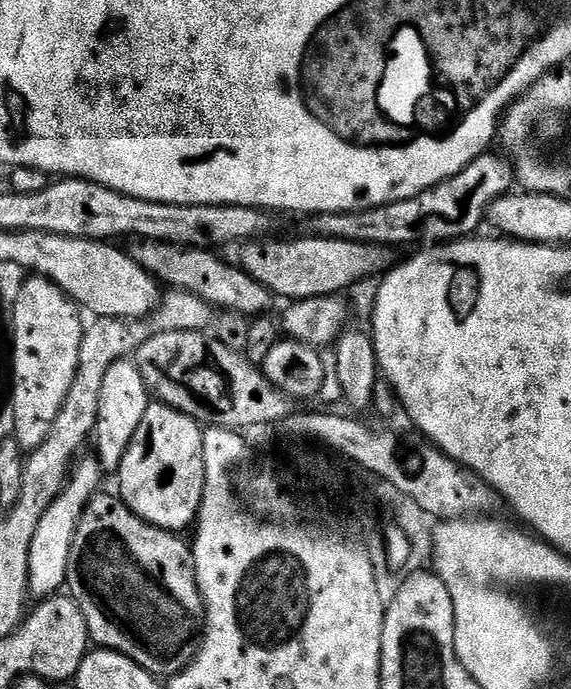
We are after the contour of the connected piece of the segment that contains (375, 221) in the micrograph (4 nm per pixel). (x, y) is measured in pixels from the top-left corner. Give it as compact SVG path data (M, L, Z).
M485 154L470 162L458 174L438 182L432 188L414 194L414 198L399 200L393 204L383 204L377 208L361 208L358 212L322 212L315 217L315 235L328 236L331 240L353 240L367 244L383 244L397 246L396 244L420 244L435 246L449 240L463 240L471 237L485 223L488 207L500 196L507 196L514 188L514 173L512 161L503 155L492 156Z

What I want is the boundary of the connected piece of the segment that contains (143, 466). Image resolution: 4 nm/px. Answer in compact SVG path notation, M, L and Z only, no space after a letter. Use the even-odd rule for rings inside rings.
M157 400L149 403L116 473L120 499L148 524L183 533L197 521L204 497L203 449L204 434L199 421Z

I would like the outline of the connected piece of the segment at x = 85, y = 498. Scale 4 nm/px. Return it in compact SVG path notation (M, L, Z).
M96 458L83 460L81 459L73 467L68 483L64 485L56 501L46 510L46 514L42 514L42 519L38 522L38 530L34 530L34 542L30 542L30 570L28 571L28 591L33 597L47 598L59 593L65 587L70 575L68 559L80 516L93 496L101 491L100 461Z

